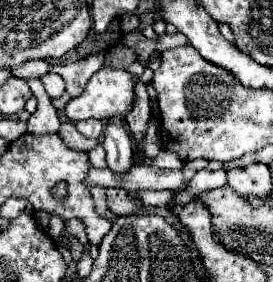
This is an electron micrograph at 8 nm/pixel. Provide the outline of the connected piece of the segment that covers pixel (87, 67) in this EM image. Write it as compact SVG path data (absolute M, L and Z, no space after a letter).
M100 52L100 54L94 54L94 56L88 56L86 60L78 60L78 62L72 62L72 64L55 64L52 65L51 70L53 73L60 74L66 82L66 90L72 94L72 96L78 96L86 82L90 80L90 76L102 68L104 64L104 54L106 52Z

